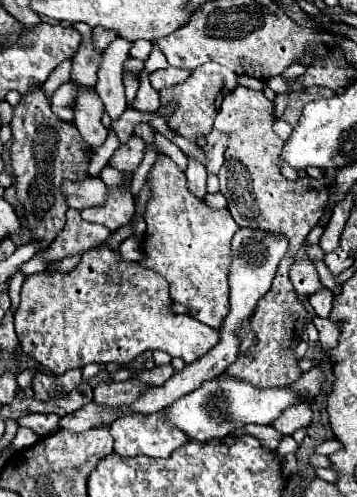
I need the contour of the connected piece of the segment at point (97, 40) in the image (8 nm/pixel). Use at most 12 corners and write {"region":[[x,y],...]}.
{"region":[[92,29],[94,45],[104,51],[116,39],[116,33]]}

